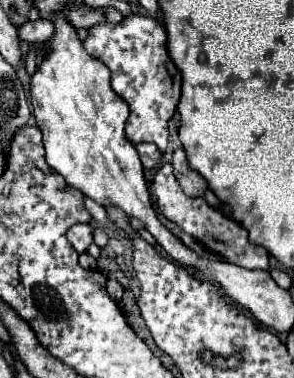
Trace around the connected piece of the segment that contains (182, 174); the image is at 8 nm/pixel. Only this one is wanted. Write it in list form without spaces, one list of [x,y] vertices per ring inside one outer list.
[[[178,148],[174,152],[174,160],[172,160],[172,166],[174,166],[174,174],[180,182],[180,188],[186,196],[192,196],[192,198],[198,198],[198,196],[204,196],[204,192],[208,190],[208,184],[206,180],[194,172],[190,166],[188,166],[188,160],[186,160],[186,154],[182,148]]]

